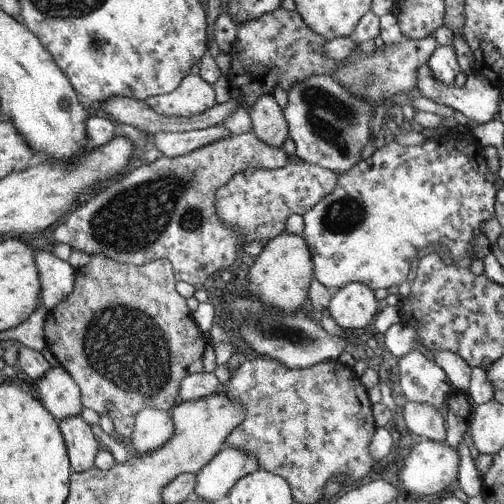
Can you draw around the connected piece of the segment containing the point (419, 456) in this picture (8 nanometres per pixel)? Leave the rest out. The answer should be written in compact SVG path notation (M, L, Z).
M423 440L410 448L403 456L402 468L398 473L404 496L407 498L426 498L429 494L440 495L442 490L451 489L460 472L460 452L458 448L450 448L446 442Z

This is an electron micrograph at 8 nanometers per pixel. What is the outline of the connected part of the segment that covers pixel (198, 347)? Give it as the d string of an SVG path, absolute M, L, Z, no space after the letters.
M96 254L96 256L90 257L90 261L86 266L74 269L74 290L72 290L72 294L66 300L62 300L54 310L48 311L44 323L44 336L48 350L80 387L82 406L94 410L100 419L102 416L108 416L114 425L114 436L119 440L132 435L135 428L133 420L146 407L172 411L172 408L179 402L179 390L182 380L188 375L203 370L203 354L208 342L204 338L203 332L198 328L188 305L186 305L186 299L178 292L176 283L173 264L168 259L155 260L148 264L142 264L142 266L134 266L134 264L120 264L106 258L103 254Z

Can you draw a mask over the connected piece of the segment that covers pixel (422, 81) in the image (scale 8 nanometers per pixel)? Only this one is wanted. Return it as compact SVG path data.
M424 62L418 68L418 86L417 93L426 98L430 98L434 102L443 104L455 110L460 118L464 118L473 125L486 124L494 118L499 118L499 106L502 101L500 89L495 87L488 79L478 74L467 76L466 83L462 87L457 87L455 84L448 86L440 80L436 80L432 76L432 70L428 66L428 62Z

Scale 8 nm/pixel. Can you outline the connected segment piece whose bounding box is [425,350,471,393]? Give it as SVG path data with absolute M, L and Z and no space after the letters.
M436 350L436 352L425 352L426 356L435 361L440 368L445 369L454 392L468 393L470 386L471 366L464 362L456 352L448 350Z

